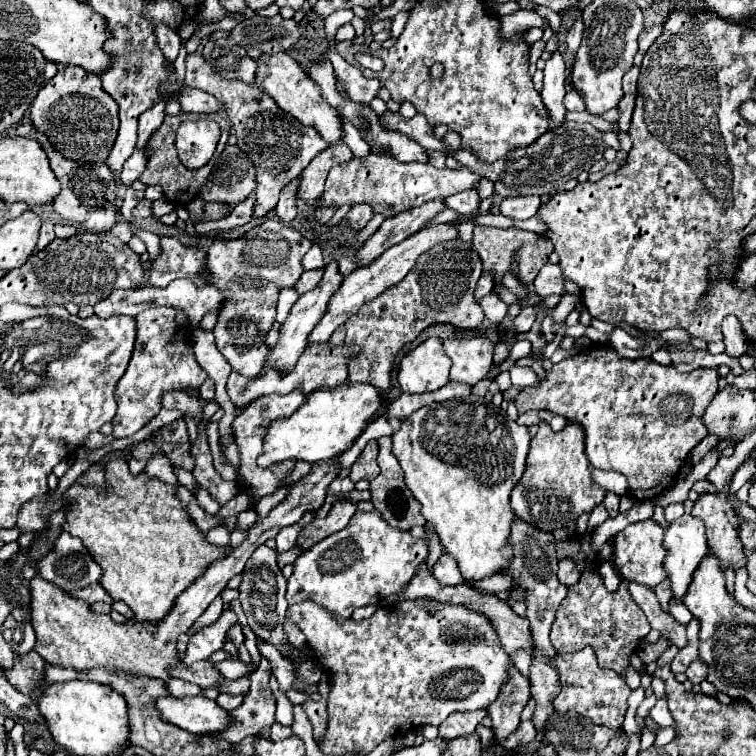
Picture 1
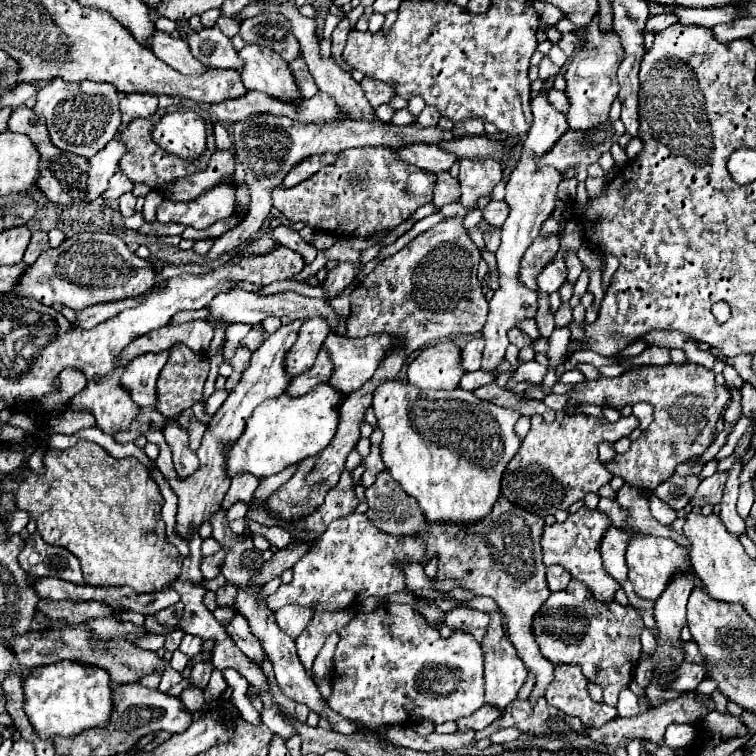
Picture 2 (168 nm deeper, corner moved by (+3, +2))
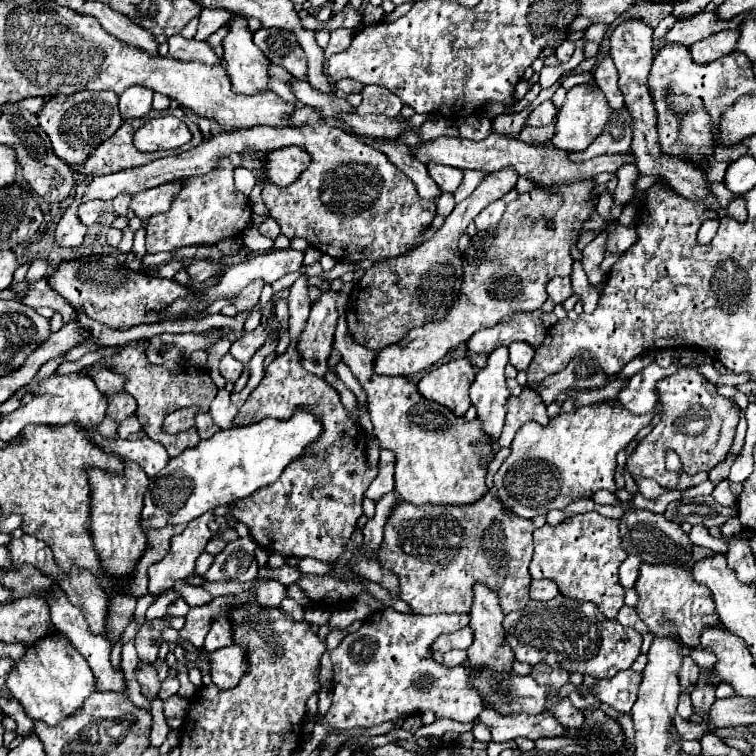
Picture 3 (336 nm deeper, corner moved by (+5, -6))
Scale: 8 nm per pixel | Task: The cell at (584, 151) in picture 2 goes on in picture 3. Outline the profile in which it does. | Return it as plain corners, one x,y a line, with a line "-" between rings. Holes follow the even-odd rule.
622,108
614,110
614,116
610,116
602,136
598,136
584,152
570,152
570,158
582,162
602,154
618,154
626,152
630,144
632,144
632,120
628,110

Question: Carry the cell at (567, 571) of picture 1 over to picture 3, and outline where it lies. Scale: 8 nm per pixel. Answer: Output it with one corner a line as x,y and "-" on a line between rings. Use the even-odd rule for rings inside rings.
532,580
530,598
534,600
552,600
558,594
558,588
552,580

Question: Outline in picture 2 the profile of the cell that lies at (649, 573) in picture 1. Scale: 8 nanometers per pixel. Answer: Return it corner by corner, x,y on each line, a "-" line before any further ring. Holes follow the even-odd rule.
632,536
626,548
626,564
634,592
640,598
648,598
648,600
656,600
662,594
674,572
690,568
688,550
684,546
676,544
670,538
656,538
656,536

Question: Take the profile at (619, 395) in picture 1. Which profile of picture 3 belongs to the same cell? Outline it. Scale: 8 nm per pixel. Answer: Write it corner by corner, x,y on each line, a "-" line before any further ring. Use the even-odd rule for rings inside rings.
684,366
676,374
658,382
658,398
666,410
662,420
652,428
652,432
642,438
634,454
628,458
626,468
632,476
644,476
656,480
662,488
676,486
680,474
666,470
664,456
668,450
676,452
682,460
682,472
710,472
716,464
724,462
736,434
738,408
732,400
718,394
716,386
708,382
696,368

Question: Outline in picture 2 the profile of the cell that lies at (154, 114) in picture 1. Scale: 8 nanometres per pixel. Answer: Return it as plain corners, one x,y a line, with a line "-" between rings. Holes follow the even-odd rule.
126,94
120,100
122,124
130,124
136,118
148,118
158,110
158,96
152,94

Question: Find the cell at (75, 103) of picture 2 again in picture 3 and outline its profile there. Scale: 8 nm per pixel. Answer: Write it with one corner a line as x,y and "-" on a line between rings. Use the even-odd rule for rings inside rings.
82,90
82,92
76,92
72,98
60,96
60,98
48,100
38,114
38,122
48,134
54,152
68,164
80,164
88,158
88,154
98,144
108,140
120,128
122,116
118,112
118,96
114,92

